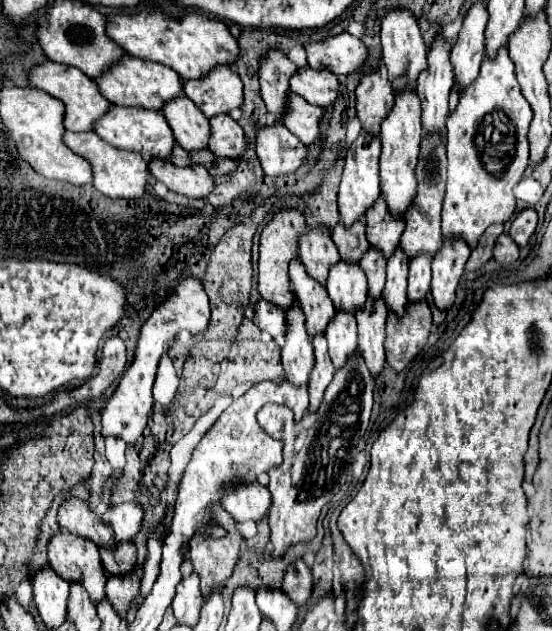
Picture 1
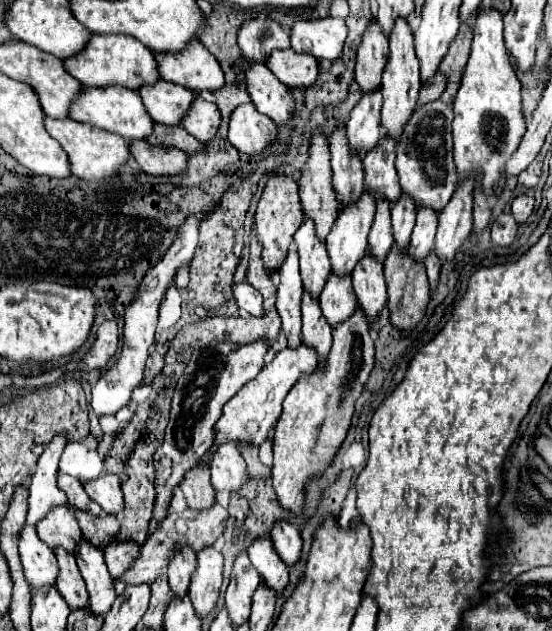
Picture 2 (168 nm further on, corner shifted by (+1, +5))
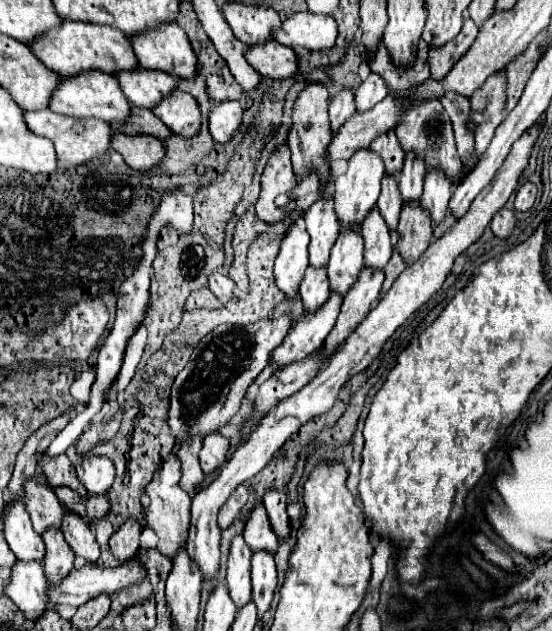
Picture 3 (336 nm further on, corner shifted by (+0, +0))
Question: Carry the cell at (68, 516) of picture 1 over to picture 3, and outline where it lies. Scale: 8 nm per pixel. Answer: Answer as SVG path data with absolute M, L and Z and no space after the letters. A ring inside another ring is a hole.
M42 452L38 456L38 468L40 468L40 472L44 472L50 486L54 486L54 488L56 486L70 486L70 488L78 490L82 496L86 494L84 486L80 486L80 480L76 478L76 470L66 454L48 456L46 452Z

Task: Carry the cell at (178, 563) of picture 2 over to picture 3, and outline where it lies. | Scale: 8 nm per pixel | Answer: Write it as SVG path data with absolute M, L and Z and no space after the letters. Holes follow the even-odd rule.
M170 452L158 466L158 476L152 478L152 482L144 488L144 494L150 498L150 504L144 508L144 528L150 528L158 536L158 550L174 558L176 552L186 544L188 540L188 526L190 526L190 494L180 488L180 460L174 452Z

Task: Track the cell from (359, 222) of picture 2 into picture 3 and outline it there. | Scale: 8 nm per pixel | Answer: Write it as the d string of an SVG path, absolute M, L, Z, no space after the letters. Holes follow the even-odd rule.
M360 148L352 158L348 160L348 170L334 180L334 208L340 220L340 226L352 226L362 224L370 208L374 208L376 198L380 196L380 180L384 176L384 162L380 162L380 156L374 150Z

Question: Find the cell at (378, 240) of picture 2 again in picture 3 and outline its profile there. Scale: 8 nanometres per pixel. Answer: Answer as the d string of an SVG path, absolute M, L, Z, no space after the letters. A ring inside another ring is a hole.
M390 174L384 176L382 182L382 192L378 198L378 208L388 224L388 228L394 232L396 230L396 222L400 218L400 210L402 210L402 202L400 202L400 190L398 190L398 180Z

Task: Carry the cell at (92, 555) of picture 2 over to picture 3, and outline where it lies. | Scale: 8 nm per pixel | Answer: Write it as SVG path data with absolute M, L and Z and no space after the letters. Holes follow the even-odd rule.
M66 508L60 530L76 556L86 558L88 564L94 564L100 558L100 548L94 538L94 530L86 518L80 518L78 514L72 514L72 510Z

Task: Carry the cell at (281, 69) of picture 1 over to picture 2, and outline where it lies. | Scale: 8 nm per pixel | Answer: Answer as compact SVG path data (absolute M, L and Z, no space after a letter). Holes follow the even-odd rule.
M253 19L239 31L239 47L247 61L265 63L275 49L289 47L289 35L271 19Z

